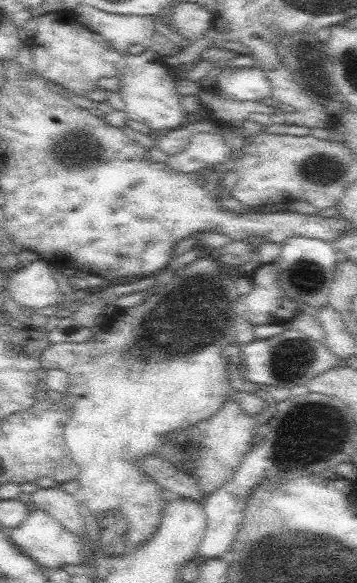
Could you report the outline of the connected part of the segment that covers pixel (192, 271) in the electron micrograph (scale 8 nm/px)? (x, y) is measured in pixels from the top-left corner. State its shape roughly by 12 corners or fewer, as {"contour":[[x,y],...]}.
{"contour":[[206,256],[52,344],[80,503],[126,554],[169,493],[139,466],[235,398],[239,296]]}

